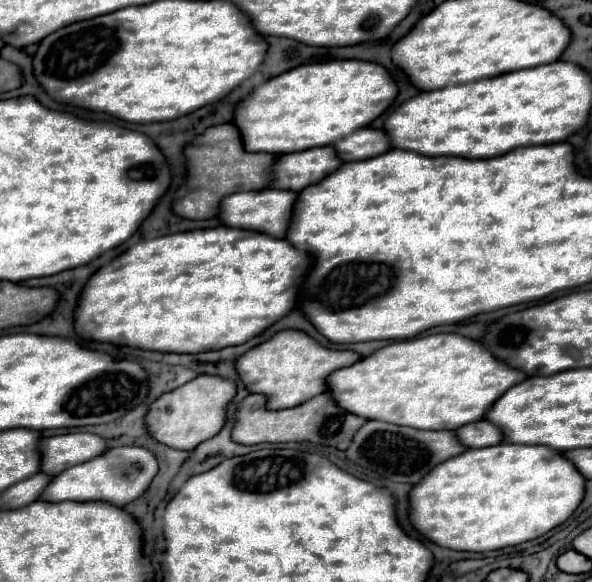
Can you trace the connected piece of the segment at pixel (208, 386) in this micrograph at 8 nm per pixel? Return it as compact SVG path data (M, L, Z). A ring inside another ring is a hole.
M199 375L179 389L161 395L149 405L149 411L145 415L147 431L159 443L181 451L193 451L199 443L221 431L225 423L225 405L235 397L235 393L237 391L231 381L211 375Z

